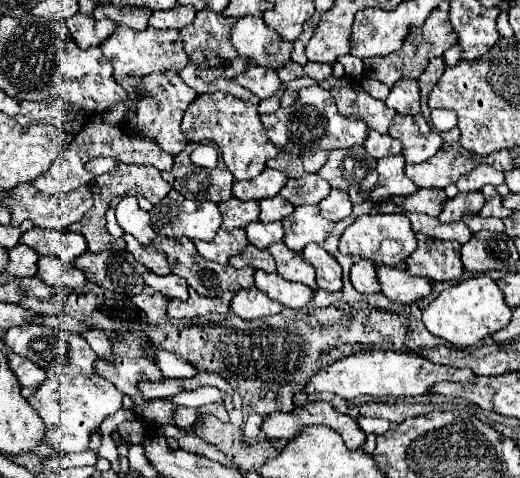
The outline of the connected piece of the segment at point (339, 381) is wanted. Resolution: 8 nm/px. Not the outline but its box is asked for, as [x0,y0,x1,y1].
[306,351,476,399]

